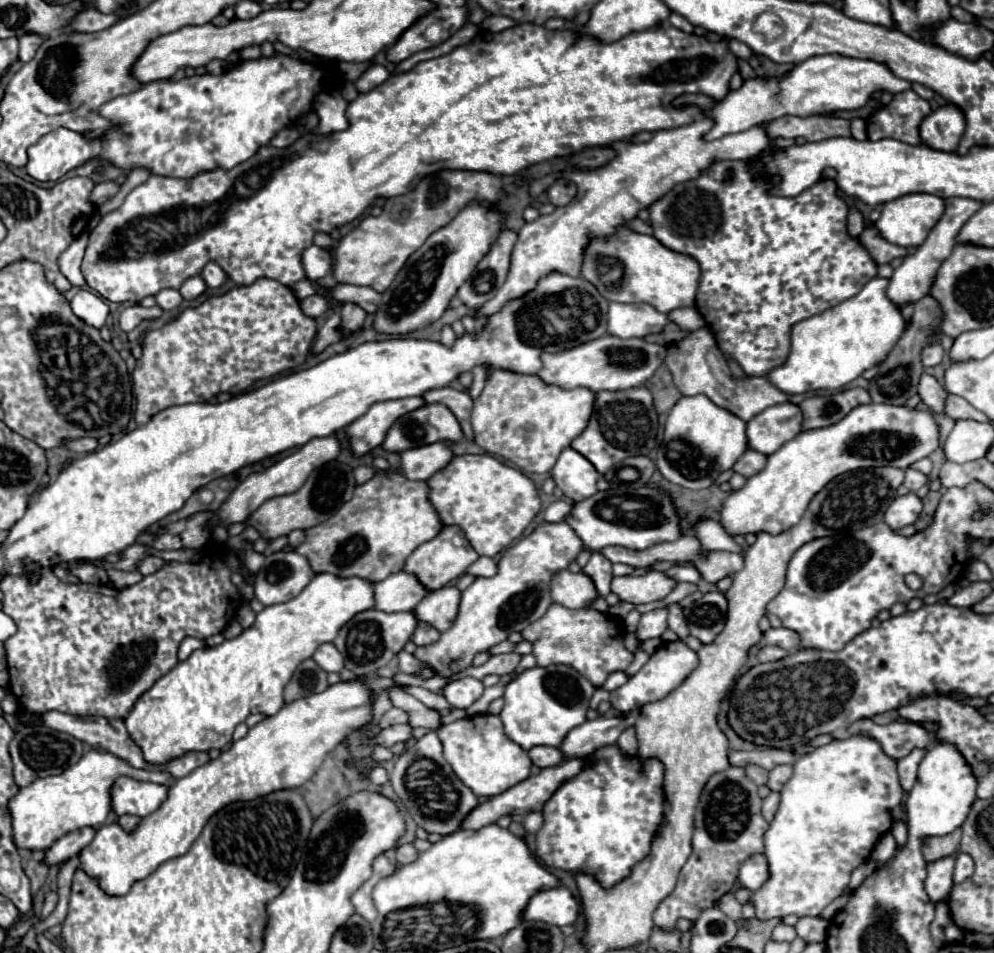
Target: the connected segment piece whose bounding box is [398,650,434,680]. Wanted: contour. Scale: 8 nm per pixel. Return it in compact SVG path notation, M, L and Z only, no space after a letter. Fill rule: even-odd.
M402 650L398 654L398 660L400 660L400 672L404 674L412 674L412 676L418 676L418 678L432 678L432 670L428 670L428 666L420 666L420 662L416 662L416 656L414 654L408 654L406 650Z

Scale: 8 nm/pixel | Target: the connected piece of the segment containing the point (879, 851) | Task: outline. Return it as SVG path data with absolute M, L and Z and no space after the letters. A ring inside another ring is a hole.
M888 832L888 834L884 834L884 838L878 840L870 858L876 862L886 862L888 858L892 858L894 852L896 852L896 842L894 842L894 836Z

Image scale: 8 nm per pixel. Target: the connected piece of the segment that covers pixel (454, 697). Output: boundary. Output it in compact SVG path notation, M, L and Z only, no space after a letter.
M472 676L452 680L442 690L442 694L450 702L450 706L462 708L462 710L466 710L470 704L474 704L482 696L482 692L484 692L484 684Z

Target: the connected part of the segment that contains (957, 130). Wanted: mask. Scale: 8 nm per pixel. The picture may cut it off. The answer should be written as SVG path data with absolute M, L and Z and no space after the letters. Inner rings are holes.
M946 104L934 110L928 118L924 118L920 126L920 136L924 144L928 144L930 148L954 152L964 134L964 128L966 128L964 112L954 104Z

